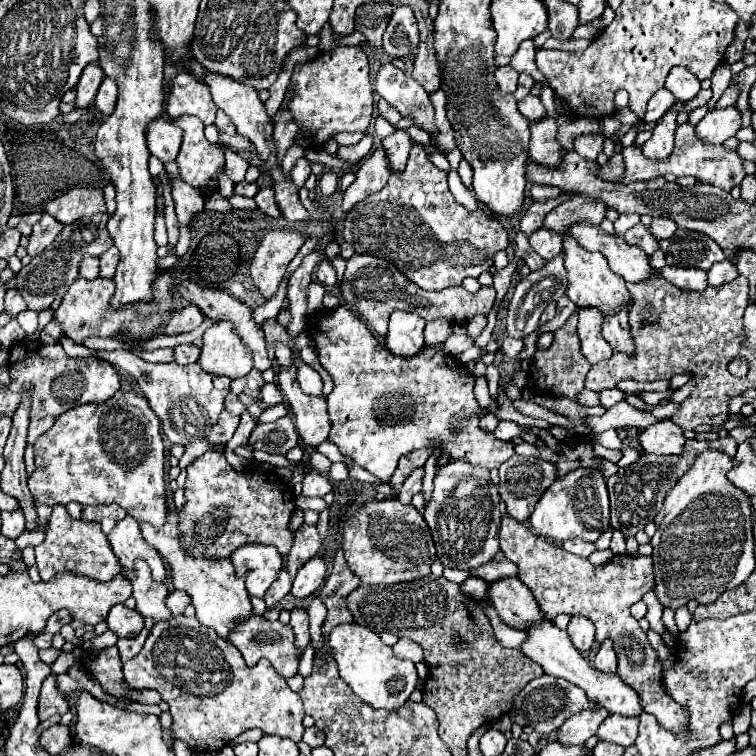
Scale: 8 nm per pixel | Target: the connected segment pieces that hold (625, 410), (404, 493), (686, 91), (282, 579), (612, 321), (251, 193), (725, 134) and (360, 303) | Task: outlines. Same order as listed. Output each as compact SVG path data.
M618 402L612 408L608 408L602 416L590 416L588 418L588 426L592 428L592 432L602 434L604 430L610 428L626 428L626 426L636 426L636 428L648 428L652 424L660 422L660 418L656 414L644 414L638 412L636 408L632 408L628 402Z
M416 468L404 482L402 490L400 490L400 502L410 504L412 496L418 494L422 490L422 478L424 478L424 468Z
M676 66L666 78L666 88L672 90L676 100L688 102L700 92L700 82L690 70L684 70L684 68Z
M282 570L280 576L278 576L278 580L276 580L276 582L266 590L266 594L264 594L264 602L266 602L266 606L268 606L268 608L276 606L276 604L290 592L290 586L292 586L290 574L288 574L286 570Z
M628 310L614 314L602 324L602 336L604 340L622 354L632 356L634 354L634 342L630 334L630 324L628 324Z
M242 181L235 185L235 194L241 195L247 198L254 198L258 192L258 186L256 182L248 183Z
M736 106L728 108L714 108L710 110L698 124L696 134L702 142L708 144L722 144L728 138L736 136L736 132L742 128L742 112Z
M354 254L346 262L346 272L344 272L344 282L340 284L340 292L344 296L346 306L358 312L358 316L378 336L386 336L388 318L394 310L418 312L424 320L444 318L448 322L462 322L476 314L488 314L496 300L496 290L488 286L482 286L476 294L466 292L462 286L454 286L438 292L420 290L418 286L408 282L408 278L404 278L404 274L400 274L400 270L396 270L390 262L384 262L382 258L376 258L370 254Z

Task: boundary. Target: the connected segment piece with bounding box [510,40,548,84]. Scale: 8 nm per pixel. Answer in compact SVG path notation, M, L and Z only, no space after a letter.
M526 40L526 42L522 42L520 44L520 48L518 48L518 52L512 56L512 66L520 72L526 72L526 74L530 74L536 82L540 82L540 84L548 84L548 80L546 80L546 76L538 70L538 66L536 66L536 48L534 48L534 42L532 40Z

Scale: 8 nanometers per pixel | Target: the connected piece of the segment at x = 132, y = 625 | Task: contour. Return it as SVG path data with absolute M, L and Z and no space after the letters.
M124 604L112 606L108 612L108 628L116 632L120 638L128 638L130 634L138 634L144 628L144 618L136 610L128 610Z

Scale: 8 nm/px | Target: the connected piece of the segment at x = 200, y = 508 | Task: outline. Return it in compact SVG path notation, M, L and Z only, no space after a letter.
M208 450L188 468L186 506L178 512L178 516L180 516L180 526L184 528L182 542L188 548L188 552L194 556L228 558L236 548L250 542L272 544L278 548L282 556L286 556L294 538L294 534L288 530L292 512L294 512L294 498L288 484L282 478L278 478L276 474L262 472L262 470L234 470L226 462L224 454Z

